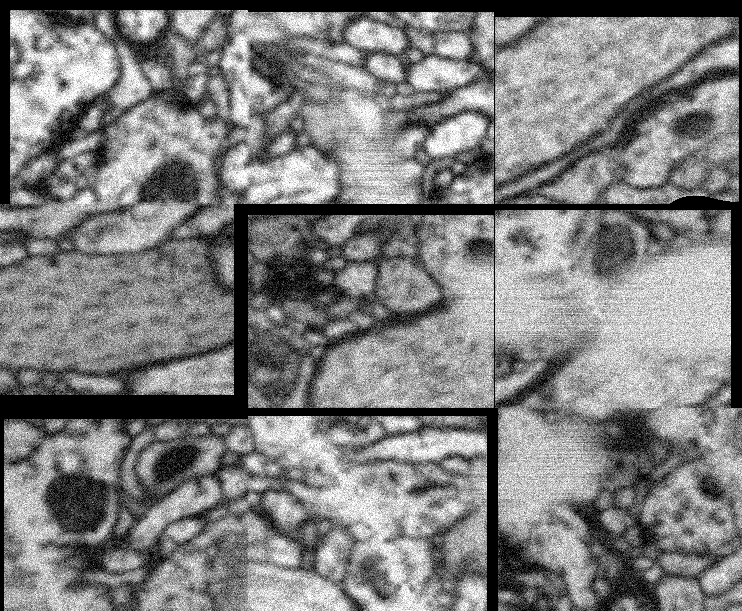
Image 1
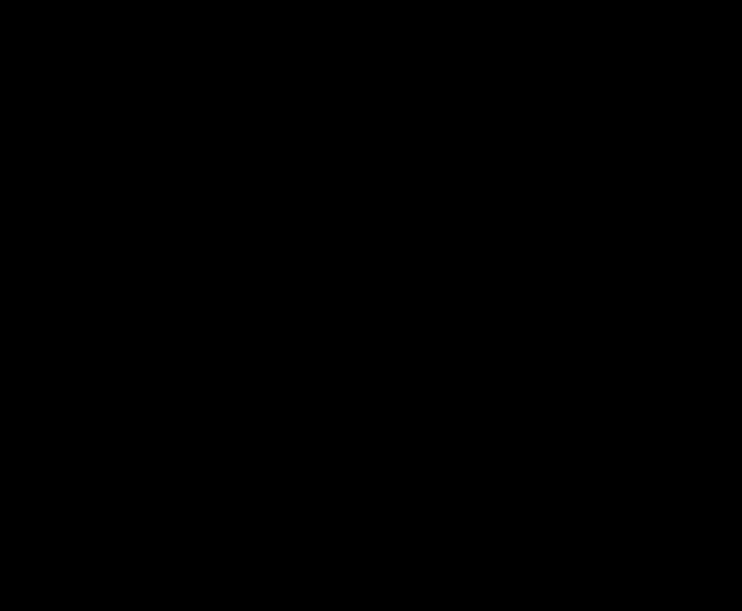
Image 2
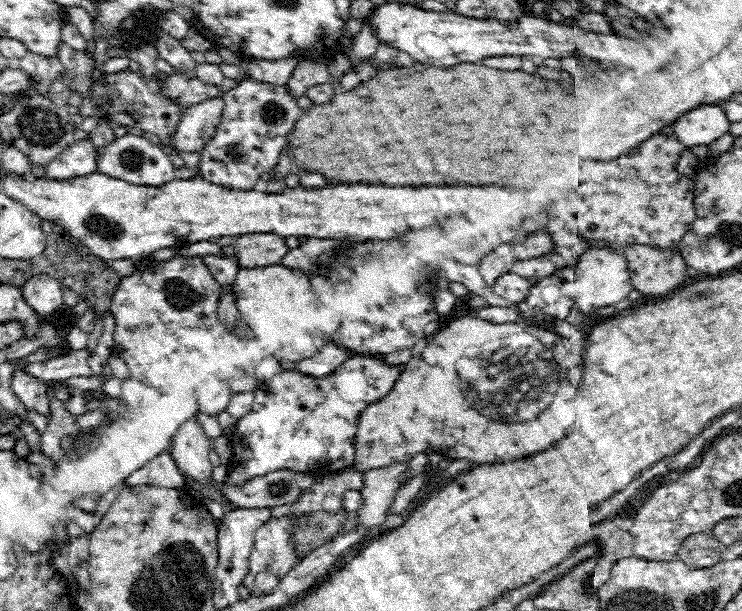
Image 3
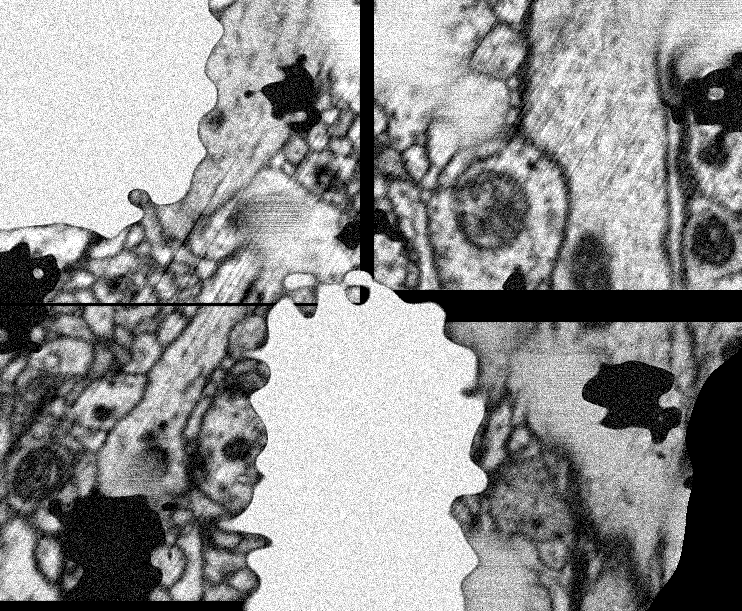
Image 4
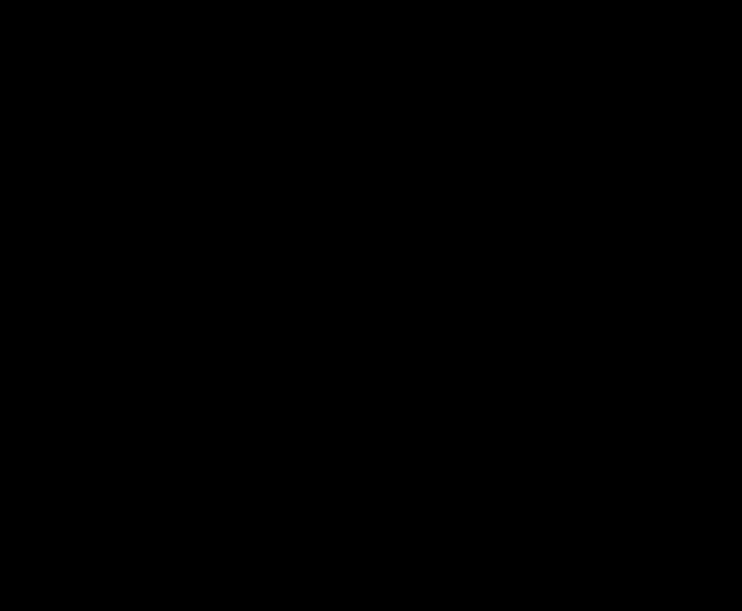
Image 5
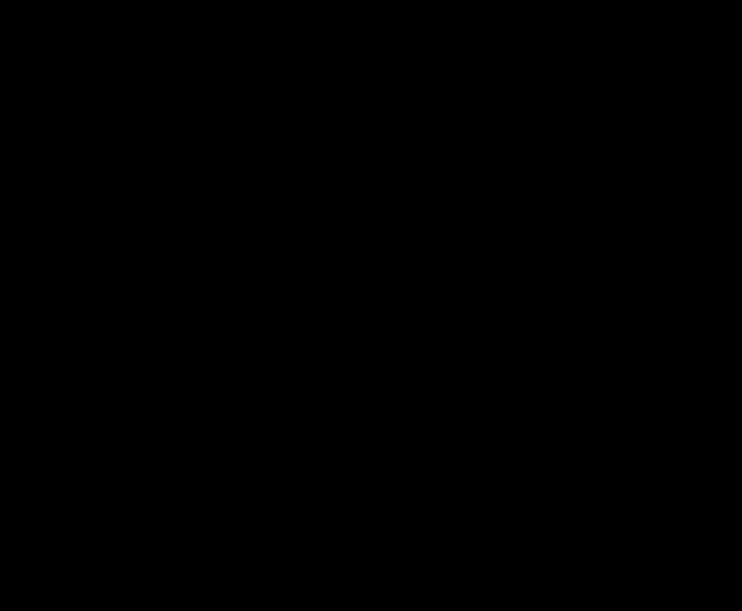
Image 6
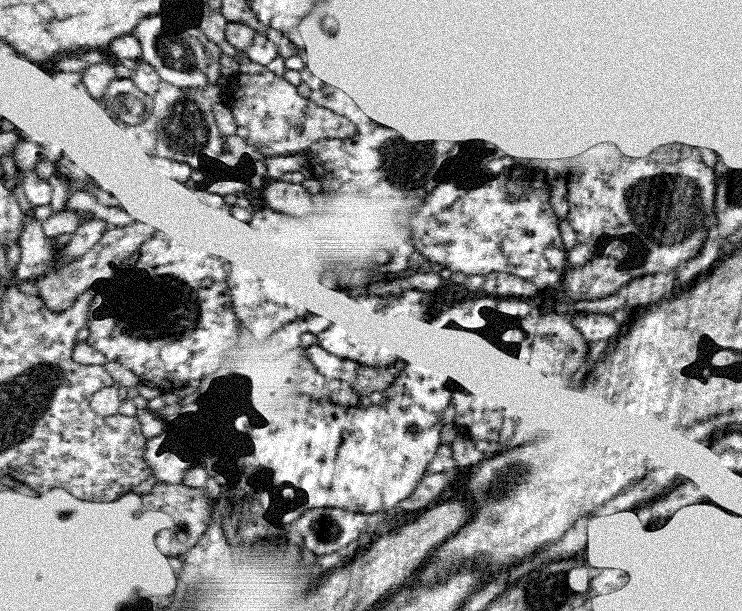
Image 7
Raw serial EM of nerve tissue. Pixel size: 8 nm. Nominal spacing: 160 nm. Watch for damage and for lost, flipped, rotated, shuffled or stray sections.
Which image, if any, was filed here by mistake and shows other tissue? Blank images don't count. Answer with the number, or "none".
none

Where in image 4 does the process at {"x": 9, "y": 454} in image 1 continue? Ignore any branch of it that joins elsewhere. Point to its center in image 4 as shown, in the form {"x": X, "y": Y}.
{"x": 248, "y": 338}

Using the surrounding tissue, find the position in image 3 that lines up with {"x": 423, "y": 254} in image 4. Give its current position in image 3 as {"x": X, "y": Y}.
{"x": 436, "y": 340}

